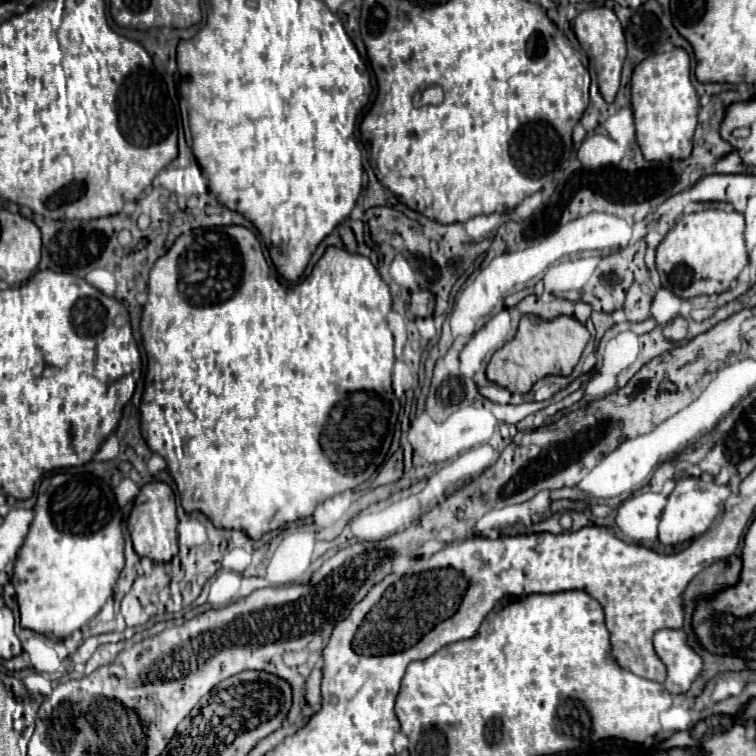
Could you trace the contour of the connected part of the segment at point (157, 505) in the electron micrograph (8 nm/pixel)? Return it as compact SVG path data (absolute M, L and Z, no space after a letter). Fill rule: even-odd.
M150 482L146 484L134 500L128 530L134 542L134 550L140 558L150 558L152 562L170 562L178 554L178 518L176 518L176 498L168 484Z

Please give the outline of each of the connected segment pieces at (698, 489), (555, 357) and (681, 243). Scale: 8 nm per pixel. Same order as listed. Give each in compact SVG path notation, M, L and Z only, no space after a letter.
M692 476L678 480L676 488L668 496L668 504L666 504L664 514L662 514L662 520L660 520L660 526L658 526L658 540L664 546L672 546L672 544L682 544L686 540L692 540L700 534L704 534L712 526L716 516L720 514L722 504L724 504L722 500L728 494L730 494L728 486L718 486L712 480L704 482L704 480L692 478Z
M524 316L520 320L516 336L492 354L486 376L490 382L496 382L510 392L518 390L520 394L528 394L532 386L544 376L570 376L588 340L590 332L574 316L558 316L554 320Z
M704 210L682 216L656 250L656 268L660 272L662 286L682 298L726 292L748 266L744 226L746 220L736 210Z

